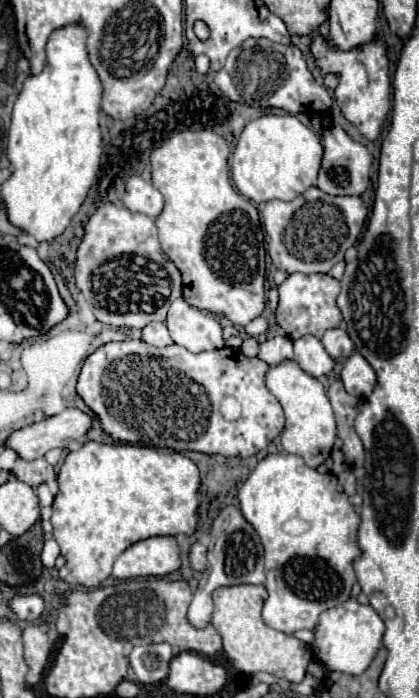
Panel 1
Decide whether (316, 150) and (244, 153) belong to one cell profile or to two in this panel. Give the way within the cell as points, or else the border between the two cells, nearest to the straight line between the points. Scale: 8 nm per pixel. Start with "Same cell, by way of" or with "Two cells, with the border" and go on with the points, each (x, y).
Same cell, by way of (284, 154)

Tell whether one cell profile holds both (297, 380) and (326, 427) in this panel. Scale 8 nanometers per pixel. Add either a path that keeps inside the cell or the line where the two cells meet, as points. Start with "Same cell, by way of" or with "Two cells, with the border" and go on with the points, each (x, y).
Same cell, by way of (318, 400)

